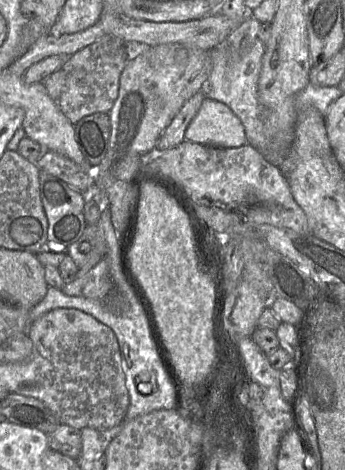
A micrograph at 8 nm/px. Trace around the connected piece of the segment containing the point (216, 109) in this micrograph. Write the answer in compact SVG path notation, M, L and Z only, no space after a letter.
M206 96L185 132L188 141L221 148L247 143L244 126L224 103Z

